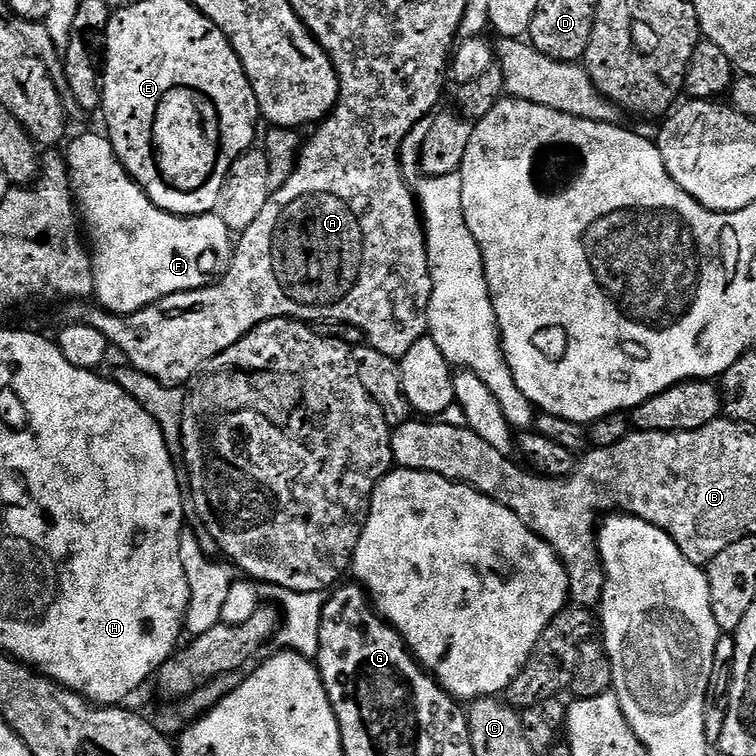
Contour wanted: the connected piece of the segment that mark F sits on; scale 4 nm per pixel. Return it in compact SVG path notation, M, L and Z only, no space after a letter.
M103 131L84 132L70 140L67 141L66 151L68 178L78 216L90 245L95 303L116 316L129 316L175 292L207 288L213 277L221 271L222 262L227 261L234 251L233 237L222 218L215 214L175 216L154 206L154 202L150 202L150 198L124 168L123 162L116 157L111 140Z

